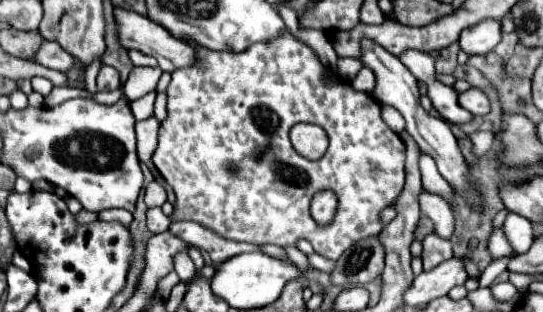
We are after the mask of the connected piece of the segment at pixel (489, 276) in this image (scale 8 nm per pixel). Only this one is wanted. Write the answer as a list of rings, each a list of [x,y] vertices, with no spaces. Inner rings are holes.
[[[514,253],[514,256],[512,256],[512,257],[505,257],[505,258],[493,260],[493,262],[483,271],[483,273],[481,273],[481,276],[480,276],[480,278],[479,278],[479,288],[486,288],[486,287],[489,287],[489,286],[491,285],[491,280],[492,280],[493,278],[496,278],[498,275],[500,275],[500,274],[503,273],[504,271],[506,271],[506,270],[507,270],[507,264],[509,263],[509,260],[511,260],[511,258],[515,257],[516,255],[517,255],[517,254]]]

